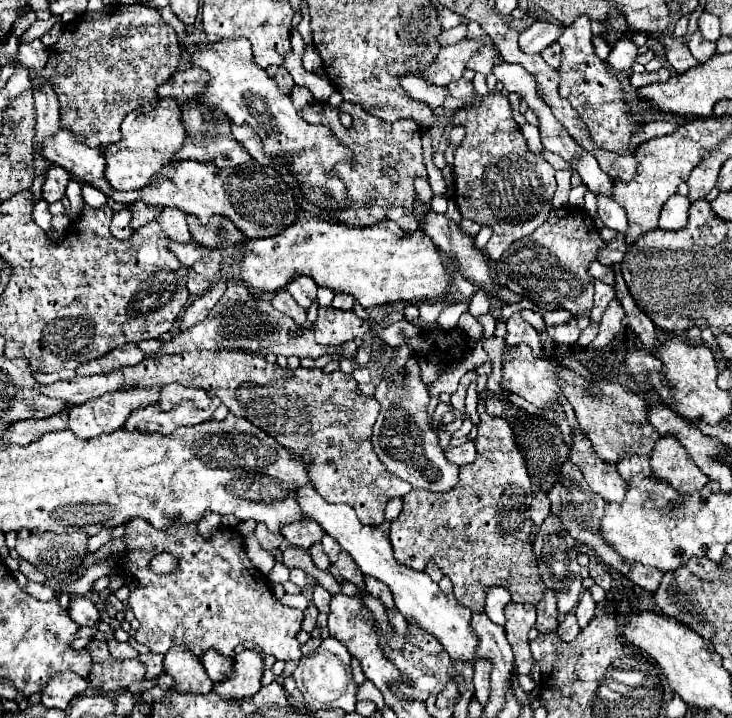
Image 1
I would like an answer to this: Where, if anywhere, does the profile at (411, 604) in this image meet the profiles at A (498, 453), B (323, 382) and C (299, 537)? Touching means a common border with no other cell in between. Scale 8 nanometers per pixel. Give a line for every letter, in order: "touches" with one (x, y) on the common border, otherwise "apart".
A: touches (397, 558)
B: touches (343, 503)
C: touches (317, 523)

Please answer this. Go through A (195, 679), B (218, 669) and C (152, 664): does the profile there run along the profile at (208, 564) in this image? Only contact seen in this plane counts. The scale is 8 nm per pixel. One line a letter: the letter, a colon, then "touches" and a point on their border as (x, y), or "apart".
A: touches (186, 648)
B: touches (216, 651)
C: touches (156, 653)

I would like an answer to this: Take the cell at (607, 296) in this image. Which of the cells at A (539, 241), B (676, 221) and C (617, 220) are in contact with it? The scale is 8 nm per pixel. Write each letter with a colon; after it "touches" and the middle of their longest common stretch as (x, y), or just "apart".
A: touches (592, 301)
B: apart
C: apart

